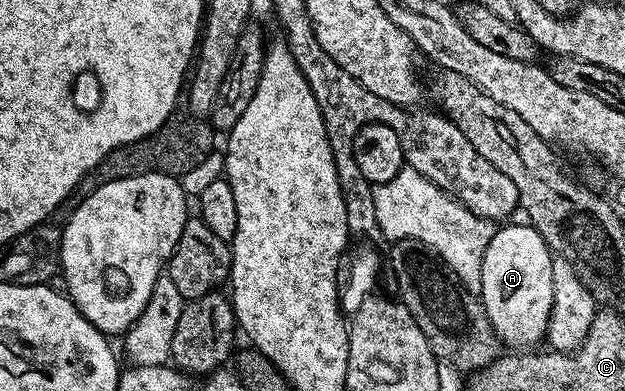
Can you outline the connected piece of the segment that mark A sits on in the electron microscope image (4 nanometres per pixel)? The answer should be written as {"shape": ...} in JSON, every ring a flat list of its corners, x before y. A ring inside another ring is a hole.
{"shape":[[530,224,523,226,503,226,492,233,487,240,485,256,481,264,481,276,477,283,478,293,491,321,498,341,507,348,535,348,547,336,547,321,553,308,553,261,552,251,546,242],[517,318,523,318,523,330,515,326]]}

